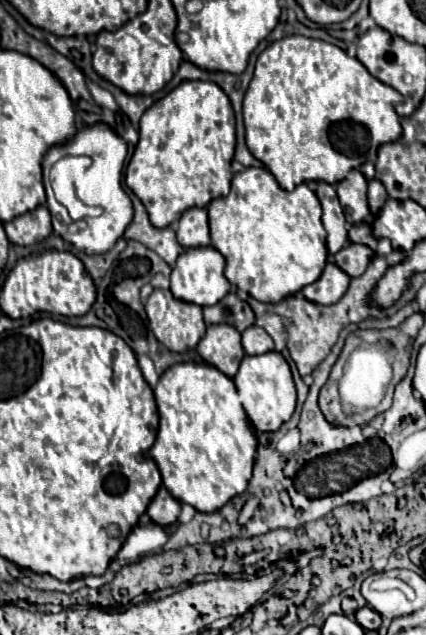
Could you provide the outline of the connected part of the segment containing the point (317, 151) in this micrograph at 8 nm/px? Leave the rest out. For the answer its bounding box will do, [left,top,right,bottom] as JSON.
[243,35,403,191]

